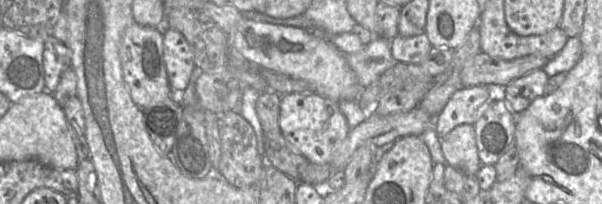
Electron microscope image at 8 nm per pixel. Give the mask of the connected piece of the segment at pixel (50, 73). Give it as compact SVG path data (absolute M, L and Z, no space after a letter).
M54 37L44 41L42 64L44 69L45 90L53 93L62 71L70 67L71 52L67 45Z

